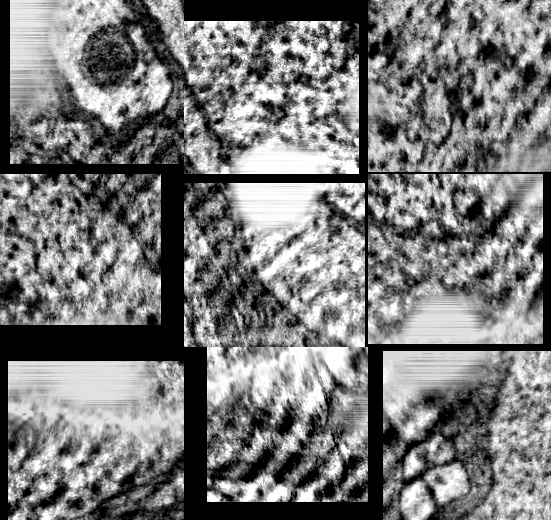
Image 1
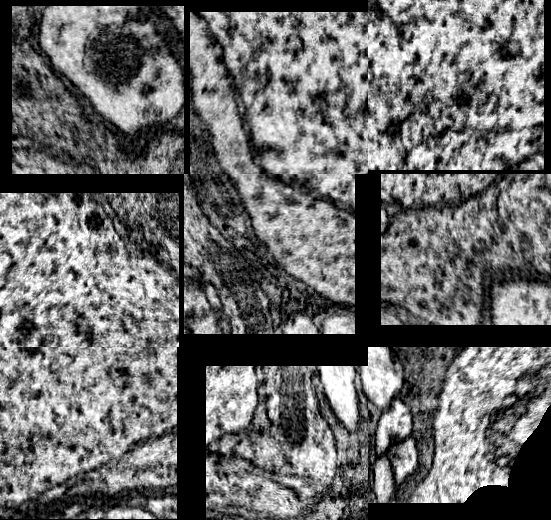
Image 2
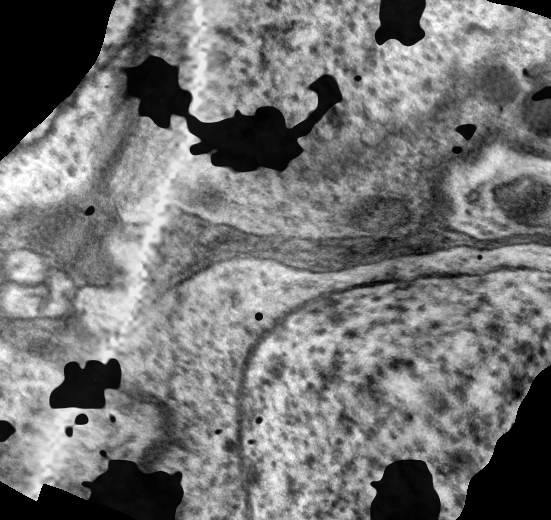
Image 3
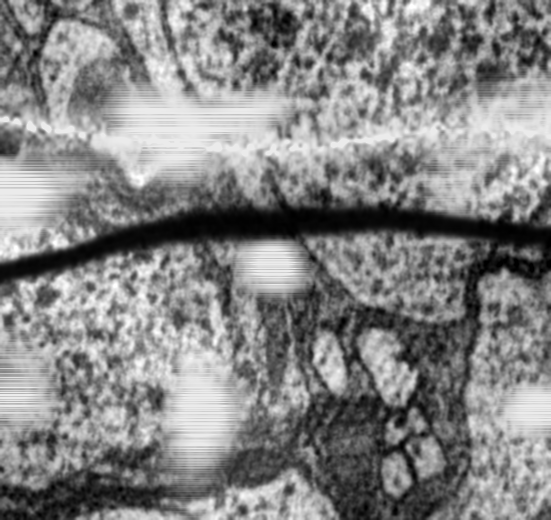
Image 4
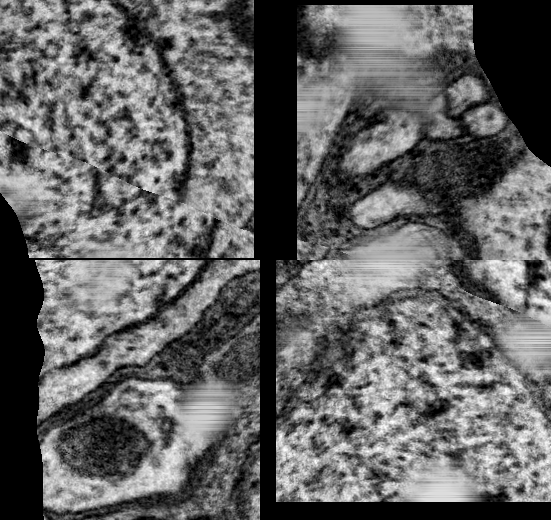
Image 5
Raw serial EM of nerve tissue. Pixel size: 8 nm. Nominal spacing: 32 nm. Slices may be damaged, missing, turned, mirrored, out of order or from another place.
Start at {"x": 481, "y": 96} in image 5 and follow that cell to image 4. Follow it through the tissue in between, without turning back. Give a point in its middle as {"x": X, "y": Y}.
{"x": 427, "y": 457}

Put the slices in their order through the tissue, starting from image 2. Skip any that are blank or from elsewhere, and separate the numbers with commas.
2, 1, 4, 3, 5

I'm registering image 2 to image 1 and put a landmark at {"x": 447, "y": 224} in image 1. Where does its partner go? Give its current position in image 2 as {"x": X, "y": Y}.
{"x": 468, "y": 185}

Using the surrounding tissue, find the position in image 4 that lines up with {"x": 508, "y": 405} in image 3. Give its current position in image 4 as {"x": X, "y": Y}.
{"x": 297, "y": 19}

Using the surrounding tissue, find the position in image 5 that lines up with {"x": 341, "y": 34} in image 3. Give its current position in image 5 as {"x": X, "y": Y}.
{"x": 353, "y": 444}

